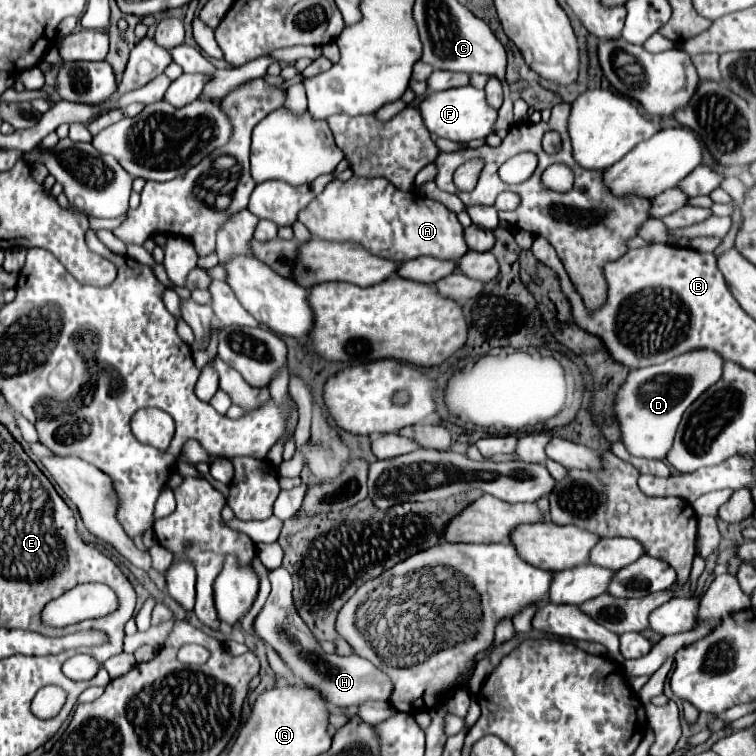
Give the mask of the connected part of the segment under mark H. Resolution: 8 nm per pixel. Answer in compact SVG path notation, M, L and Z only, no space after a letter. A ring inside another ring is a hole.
M278 567L268 573L268 579L270 579L272 591L254 621L254 629L262 639L268 641L268 645L272 645L280 653L280 657L294 671L294 675L298 675L302 683L308 683L314 689L318 689L324 695L326 703L334 707L348 709L352 705L358 707L366 701L388 701L392 683L384 671L378 671L378 667L374 667L370 661L358 655L350 655L350 657L326 655L320 649L318 641L312 637L310 629L306 627L306 623L300 619L300 615L294 609L290 573L284 567Z

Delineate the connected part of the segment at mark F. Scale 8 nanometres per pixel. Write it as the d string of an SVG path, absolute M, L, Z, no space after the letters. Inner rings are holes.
M472 85L446 89L446 91L438 91L438 93L428 93L428 97L424 101L420 101L418 111L422 115L424 127L428 127L428 131L432 135L436 133L436 137L444 137L450 141L460 141L460 143L488 137L492 133L492 125L498 115L496 109L492 109L486 103L484 91L480 91Z

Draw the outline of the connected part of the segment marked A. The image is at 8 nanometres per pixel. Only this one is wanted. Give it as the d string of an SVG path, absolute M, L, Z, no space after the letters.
M350 177L348 181L330 181L324 187L322 195L318 195L314 201L310 201L300 211L298 221L302 221L308 227L312 237L326 239L326 241L340 241L340 243L344 243L344 241L360 243L372 255L390 259L394 263L402 263L402 261L408 261L408 259L414 259L420 255L458 261L468 251L468 247L464 243L464 229L462 229L456 213L446 209L442 203L420 195L418 191L408 191L408 193L400 191L388 179L382 179L382 177L374 177L374 179Z

